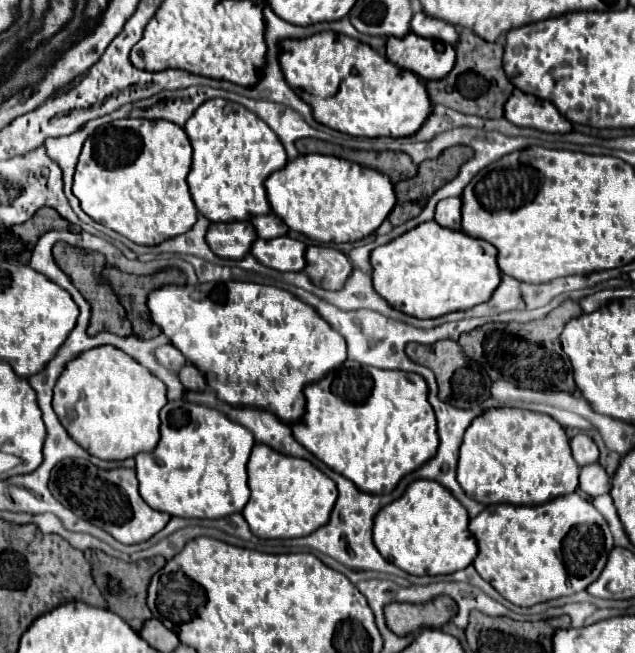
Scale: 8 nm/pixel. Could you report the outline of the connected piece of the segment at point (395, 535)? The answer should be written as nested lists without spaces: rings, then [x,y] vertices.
[[[413,480],[399,500],[383,506],[375,516],[373,542],[385,560],[407,574],[453,574],[467,568],[477,556],[477,540],[467,524],[467,510],[447,488],[431,480]]]

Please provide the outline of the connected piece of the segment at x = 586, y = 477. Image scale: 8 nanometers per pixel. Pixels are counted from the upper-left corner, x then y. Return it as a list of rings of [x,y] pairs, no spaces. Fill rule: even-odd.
[[[599,462],[583,466],[579,474],[579,488],[589,496],[607,494],[611,490],[611,482],[605,468]]]

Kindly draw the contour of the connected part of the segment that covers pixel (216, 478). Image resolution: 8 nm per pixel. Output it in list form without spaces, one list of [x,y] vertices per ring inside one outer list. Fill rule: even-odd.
[[[185,398],[167,402],[161,410],[159,446],[151,452],[139,452],[135,456],[139,494],[151,508],[181,518],[223,518],[241,512],[251,496],[247,486],[247,460],[253,446],[253,434],[245,426],[231,422],[223,412]]]

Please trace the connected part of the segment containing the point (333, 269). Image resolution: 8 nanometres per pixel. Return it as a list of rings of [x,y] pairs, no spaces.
[[[309,246],[305,258],[307,276],[325,290],[341,290],[353,272],[349,256],[331,246]]]

